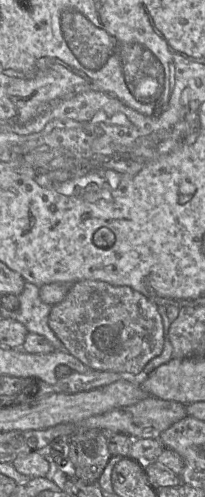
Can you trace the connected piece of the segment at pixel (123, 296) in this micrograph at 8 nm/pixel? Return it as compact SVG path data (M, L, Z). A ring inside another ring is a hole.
M103 281L74 283L64 299L52 306L49 326L72 356L96 371L139 374L164 347L163 321L158 305L129 286L114 286Z

